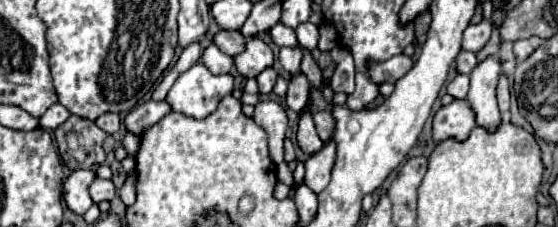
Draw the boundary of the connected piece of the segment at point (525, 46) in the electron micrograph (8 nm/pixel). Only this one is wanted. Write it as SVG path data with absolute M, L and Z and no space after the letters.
M533 36L533 38L527 38L527 40L517 40L515 42L515 46L513 46L513 52L515 52L515 56L517 56L517 60L521 62L521 60L525 60L529 54L533 54L535 52L535 48L537 46L541 46L541 38L537 38L537 36Z

